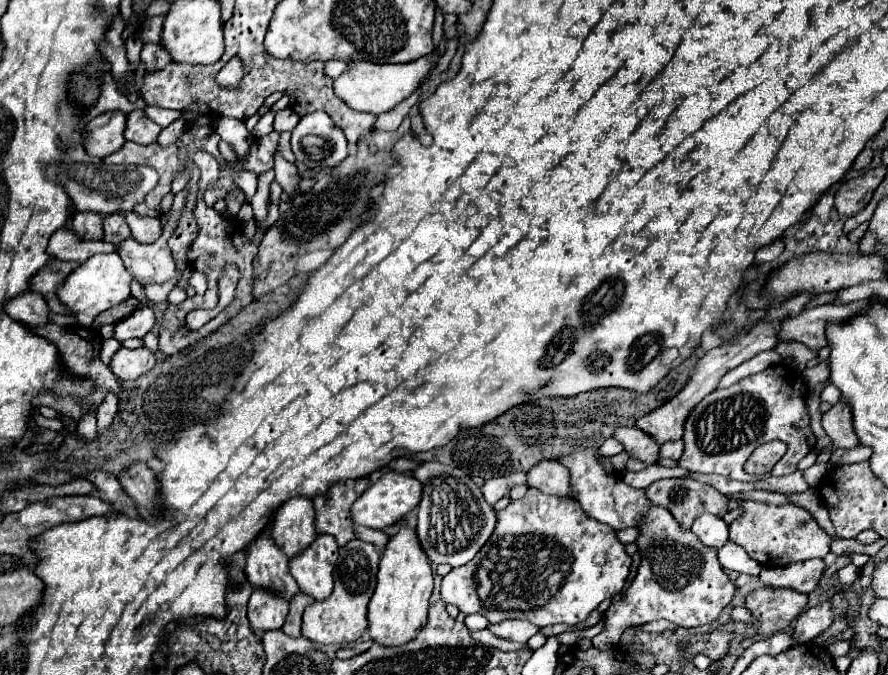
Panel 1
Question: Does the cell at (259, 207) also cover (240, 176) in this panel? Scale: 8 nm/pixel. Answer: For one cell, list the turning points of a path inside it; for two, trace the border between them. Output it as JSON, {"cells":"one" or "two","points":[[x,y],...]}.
{"cells":"two","points":[[249,201],[255,195],[255,192],[257,192],[259,176]]}

